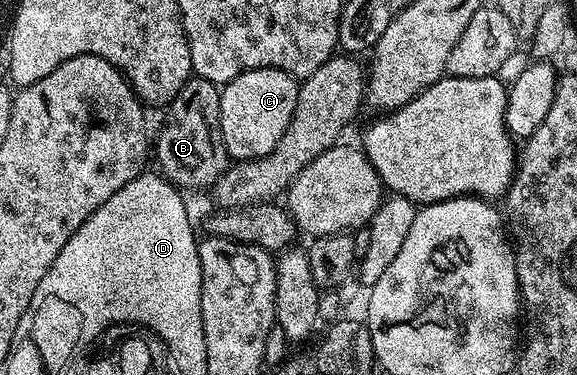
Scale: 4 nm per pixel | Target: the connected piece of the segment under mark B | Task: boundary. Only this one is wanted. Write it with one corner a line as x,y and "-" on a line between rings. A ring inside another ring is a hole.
198,77
188,79
187,84
173,97
171,103
166,104
167,120
163,123
163,128
159,131
159,144
154,144
153,155
159,158
161,174
164,179
168,179
172,185
187,191
199,191
202,187
214,188
217,180
222,177
223,172
229,166
229,156
223,138
221,137
221,125
219,124
219,110
221,101
219,100
220,88
216,84
205,81

